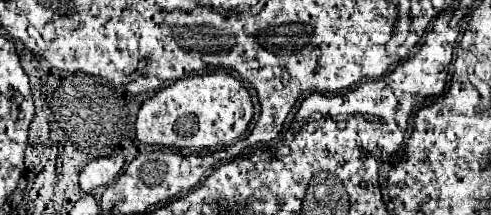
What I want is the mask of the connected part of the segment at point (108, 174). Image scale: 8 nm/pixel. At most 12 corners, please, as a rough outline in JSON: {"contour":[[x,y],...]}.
{"contour":[[121,155],[91,161],[79,173],[79,187],[89,193],[109,185],[123,169]]}

